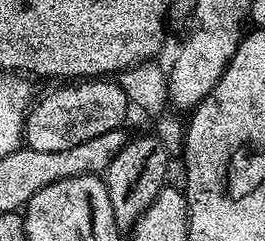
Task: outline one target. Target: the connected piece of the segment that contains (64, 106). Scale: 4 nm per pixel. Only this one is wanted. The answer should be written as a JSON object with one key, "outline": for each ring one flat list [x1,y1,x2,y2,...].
{"outline":[[80,80,75,84,64,84,61,90,48,94,37,101,29,109,24,120,24,142,27,149,38,152,62,152,74,148,74,144,82,144,82,140,94,140,94,136,102,136,102,132,119,130,125,125,124,117,130,111,130,103,126,92,116,80]]}

